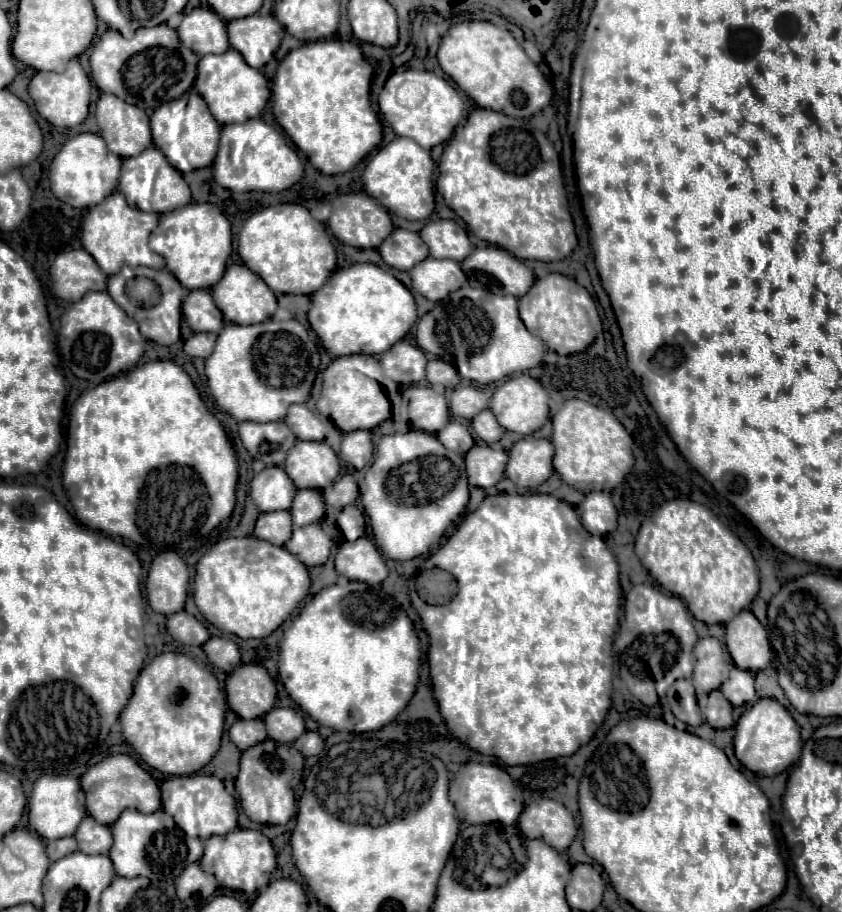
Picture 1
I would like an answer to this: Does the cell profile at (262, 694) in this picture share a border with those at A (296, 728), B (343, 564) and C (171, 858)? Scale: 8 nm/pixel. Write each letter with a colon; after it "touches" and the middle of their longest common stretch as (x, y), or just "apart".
A: touches (267, 711)
B: apart
C: apart

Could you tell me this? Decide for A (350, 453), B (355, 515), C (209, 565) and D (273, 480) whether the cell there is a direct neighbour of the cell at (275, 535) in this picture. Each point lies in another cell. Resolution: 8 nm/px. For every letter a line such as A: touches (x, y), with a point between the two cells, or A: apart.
A: apart
B: apart
C: touches (267, 541)
D: touches (274, 511)

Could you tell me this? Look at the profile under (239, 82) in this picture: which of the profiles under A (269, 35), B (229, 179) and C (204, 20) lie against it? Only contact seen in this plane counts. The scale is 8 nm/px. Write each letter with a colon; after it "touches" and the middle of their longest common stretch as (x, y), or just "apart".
A: touches (244, 58)
B: touches (241, 122)
C: touches (215, 53)

